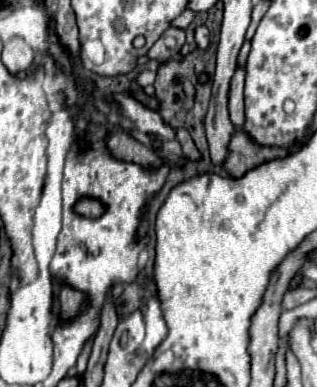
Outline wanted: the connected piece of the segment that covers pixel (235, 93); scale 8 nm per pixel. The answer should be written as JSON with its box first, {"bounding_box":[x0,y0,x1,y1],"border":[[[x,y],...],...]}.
{"bounding_box":[230,68,244,128],"border":[[[236,68],[234,76],[232,76],[232,84],[230,84],[230,120],[236,128],[242,128],[244,124],[244,68]]]}

